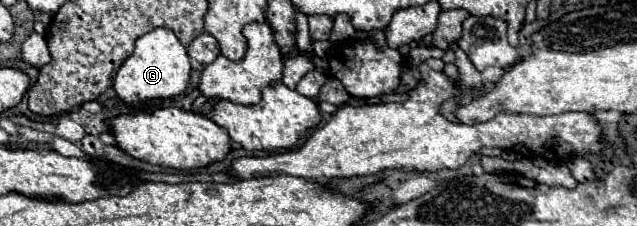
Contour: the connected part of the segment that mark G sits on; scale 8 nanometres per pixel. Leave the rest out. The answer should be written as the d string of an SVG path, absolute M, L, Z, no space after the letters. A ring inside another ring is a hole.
M161 27L137 39L135 51L129 55L129 59L119 67L115 75L113 89L117 97L123 99L127 105L143 103L149 99L171 99L187 89L189 75L191 75L191 63L187 49L173 35L173 31Z

